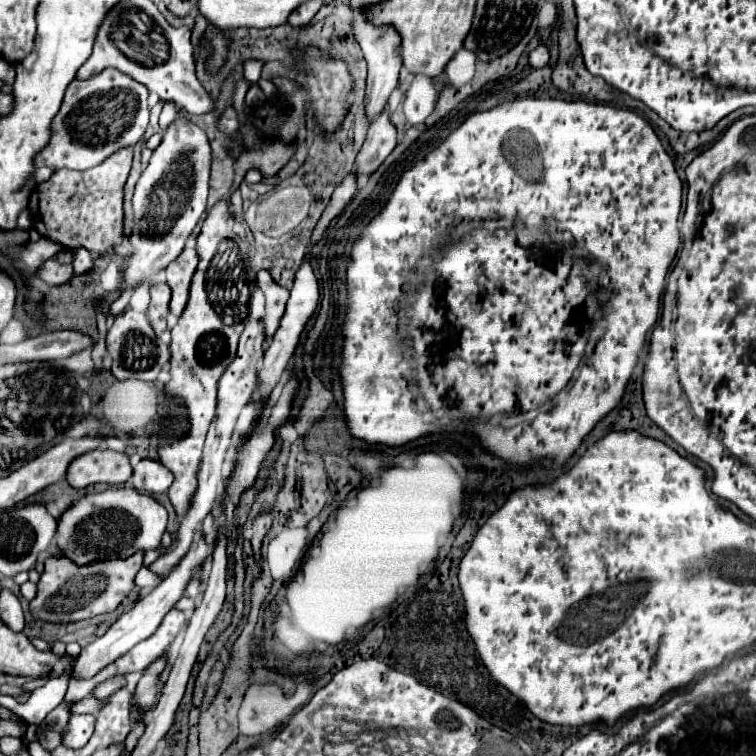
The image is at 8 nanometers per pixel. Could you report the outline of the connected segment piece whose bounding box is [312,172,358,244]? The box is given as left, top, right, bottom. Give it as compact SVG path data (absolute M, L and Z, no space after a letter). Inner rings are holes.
M350 172L350 174L342 180L342 184L332 192L332 198L330 198L326 210L324 210L322 218L318 220L318 224L316 224L316 228L314 228L312 244L318 244L318 242L320 242L324 228L326 228L326 226L344 210L344 206L352 200L352 196L354 196L354 192L356 192L356 186L358 186L356 178L358 178L356 172Z

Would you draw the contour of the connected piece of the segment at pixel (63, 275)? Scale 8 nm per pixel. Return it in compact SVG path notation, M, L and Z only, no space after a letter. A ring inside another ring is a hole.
M48 260L38 272L38 278L42 278L48 286L62 286L72 280L72 266L62 266L56 260Z

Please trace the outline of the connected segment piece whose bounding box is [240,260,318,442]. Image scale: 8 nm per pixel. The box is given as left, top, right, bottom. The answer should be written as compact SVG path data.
M306 260L306 262L302 262L300 270L296 272L296 280L294 280L294 286L292 286L292 290L290 290L290 300L288 300L288 306L286 306L286 314L284 314L284 318L282 318L282 322L280 322L280 328L278 328L278 332L274 334L270 346L268 346L266 352L264 352L264 364L262 364L262 368L260 368L260 372L258 372L258 384L256 384L256 390L254 390L254 394L252 394L252 398L254 398L254 408L256 408L254 420L252 420L252 426L250 426L246 432L240 434L240 442L242 442L244 438L248 438L248 434L252 434L252 430L256 428L256 422L260 420L262 410L266 408L266 402L268 402L268 398L270 398L274 386L280 382L280 376L282 376L282 372L286 370L288 360L292 358L294 348L296 348L296 344L298 344L298 340L300 340L300 334L302 334L302 330L304 330L308 318L314 314L316 306L318 306L318 282L316 282L316 276L314 276L314 272L312 272L310 262Z

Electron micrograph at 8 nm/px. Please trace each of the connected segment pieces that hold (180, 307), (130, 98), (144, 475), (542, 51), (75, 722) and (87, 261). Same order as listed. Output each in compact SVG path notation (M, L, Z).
M186 248L180 258L168 264L166 268L166 278L168 286L172 288L172 300L170 300L170 312L174 316L180 316L186 308L188 302L188 290L190 290L190 280L192 274L198 266L198 255L194 248Z
M106 68L86 80L74 80L52 122L52 140L34 162L52 170L88 170L104 162L118 148L134 146L146 132L148 114L148 90L116 68Z
M148 458L140 460L132 472L132 486L136 490L152 494L152 496L166 494L172 480L174 480L174 476L172 476L172 472L168 472L168 468L164 468L160 462L148 460Z
M541 44L538 48L534 48L528 55L529 65L534 69L544 67L550 59L549 50L546 50L546 45Z
M72 716L68 722L68 732L62 736L62 744L68 748L82 748L94 732L94 716Z
M78 248L78 250L72 250L74 252L74 276L84 276L88 272L92 272L94 264L92 264L92 258L88 254L88 250L84 248Z

